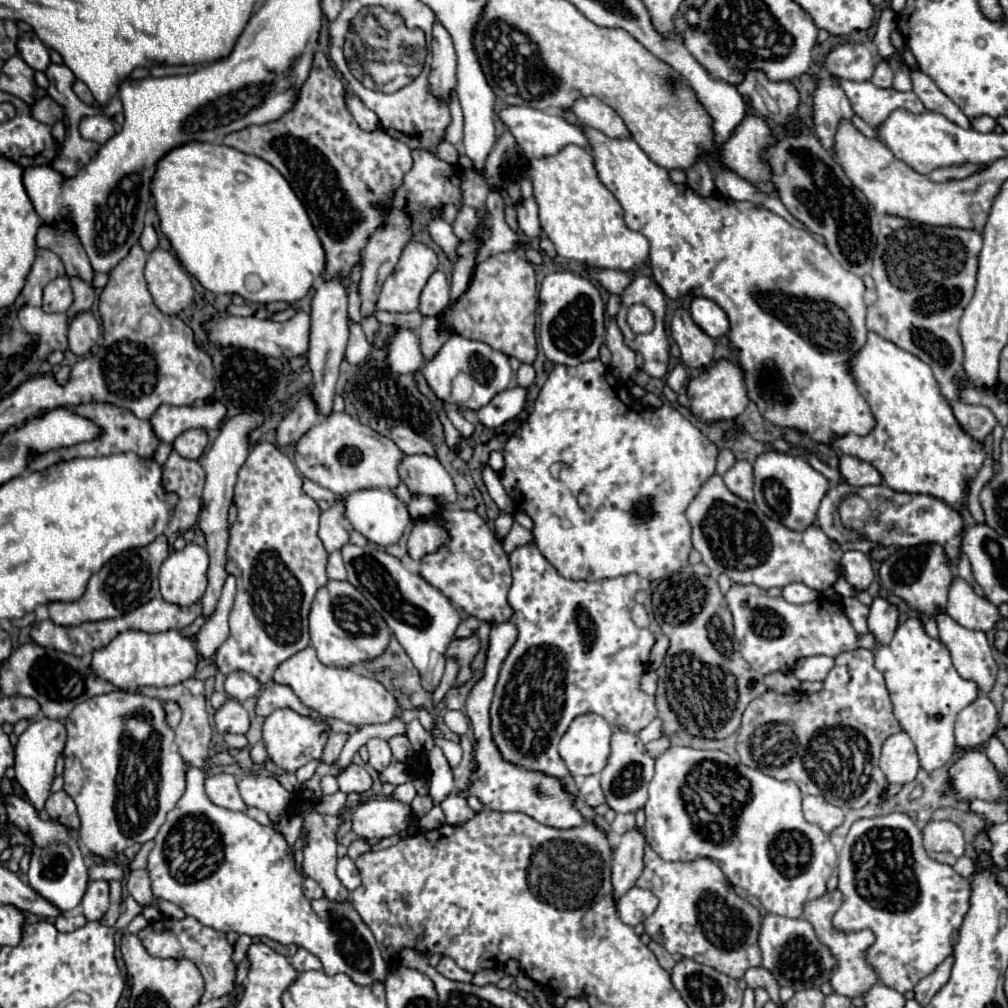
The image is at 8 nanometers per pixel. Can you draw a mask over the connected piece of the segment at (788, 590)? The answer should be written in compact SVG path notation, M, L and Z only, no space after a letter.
M789 584L783 588L783 598L791 604L805 604L805 602L813 602L821 596L821 592L807 588L805 584Z

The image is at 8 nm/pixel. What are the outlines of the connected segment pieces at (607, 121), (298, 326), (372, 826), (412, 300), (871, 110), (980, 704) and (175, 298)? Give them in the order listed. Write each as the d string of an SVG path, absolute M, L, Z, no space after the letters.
M595 96L579 98L571 106L571 112L577 116L579 122L603 132L609 138L631 138L631 132L623 124L621 116Z
M297 312L291 320L285 322L273 322L273 320L259 320L255 316L251 318L237 318L237 316L225 316L221 320L211 320L205 324L205 330L209 332L209 340L217 346L237 346L237 348L249 348L263 356L275 356L275 358L293 358L303 356L309 348L309 326L311 318L305 312Z
M397 800L361 802L351 816L351 830L365 840L387 838L405 830L413 820L409 804Z
M409 242L395 272L383 282L375 308L387 312L413 312L429 276L437 270L437 254L419 242Z
M839 80L839 86L845 90L853 106L853 112L873 128L881 126L887 120L887 116L897 108L905 108L913 114L925 112L925 106L921 104L915 92L875 88L875 84L871 82L849 82L849 80Z
M979 694L965 710L959 712L955 722L955 740L959 748L975 748L985 744L997 730L997 710L993 702Z
M157 248L149 254L145 266L145 280L155 306L167 316L179 314L193 300L193 286L189 274L183 270L177 256L167 250Z

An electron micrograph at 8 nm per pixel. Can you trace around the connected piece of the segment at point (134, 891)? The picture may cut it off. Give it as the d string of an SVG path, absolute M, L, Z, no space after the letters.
M133 870L127 878L127 892L137 900L139 906L151 906L153 892L151 892L149 872L147 870Z

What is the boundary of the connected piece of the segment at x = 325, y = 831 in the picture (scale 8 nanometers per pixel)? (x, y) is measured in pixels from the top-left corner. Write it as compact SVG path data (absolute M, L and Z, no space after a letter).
M303 802L301 812L305 816L303 828L309 830L307 846L303 850L303 854L305 854L305 858L303 858L303 872L305 872L305 876L313 878L323 888L327 900L345 902L349 898L349 892L347 892L347 888L343 888L343 884L335 876L335 866L337 866L337 838L335 838L335 834L337 834L337 828L341 824L341 818L339 816L321 816L321 814L317 814L313 810L311 802Z

